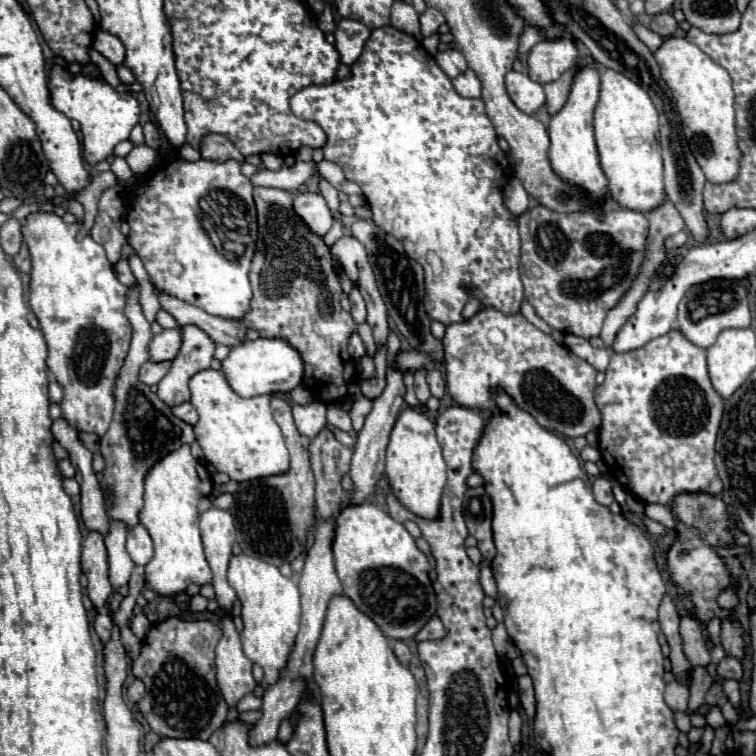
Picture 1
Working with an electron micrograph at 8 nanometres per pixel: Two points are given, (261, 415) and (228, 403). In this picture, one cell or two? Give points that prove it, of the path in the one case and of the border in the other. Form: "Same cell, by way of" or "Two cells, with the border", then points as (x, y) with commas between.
Same cell, by way of (245, 409)

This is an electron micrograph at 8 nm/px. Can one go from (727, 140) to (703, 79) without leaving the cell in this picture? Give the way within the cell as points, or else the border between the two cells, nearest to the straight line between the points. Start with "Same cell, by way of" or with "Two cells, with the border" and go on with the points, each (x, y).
Same cell, by way of (715, 138), (714, 109)

